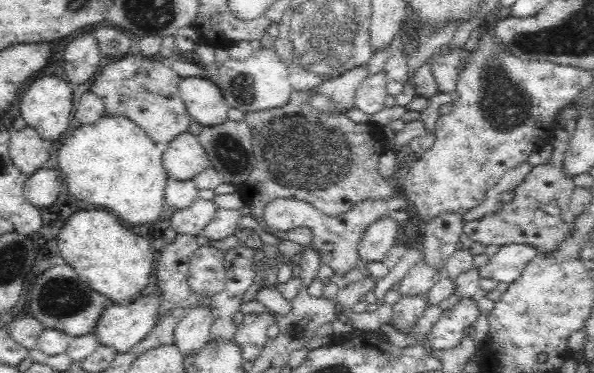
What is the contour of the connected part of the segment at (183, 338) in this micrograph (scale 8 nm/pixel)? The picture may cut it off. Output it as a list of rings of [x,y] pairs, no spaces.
[[[197,305],[188,309],[188,314],[175,330],[177,348],[184,355],[196,353],[211,339],[214,315],[211,307]]]

